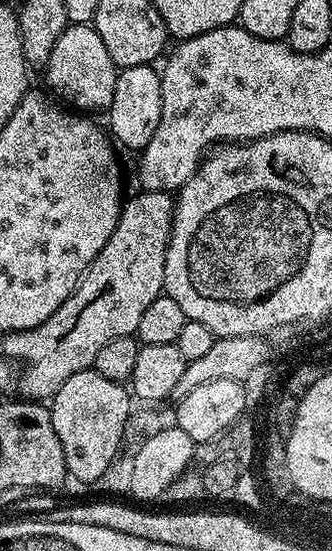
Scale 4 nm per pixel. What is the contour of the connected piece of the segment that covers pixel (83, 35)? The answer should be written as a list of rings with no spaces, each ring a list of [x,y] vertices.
[[[67,24],[44,66],[44,73],[51,86],[48,87],[63,102],[86,113],[109,110],[119,74],[117,66],[112,63],[111,56],[105,50],[103,39],[91,24]]]

